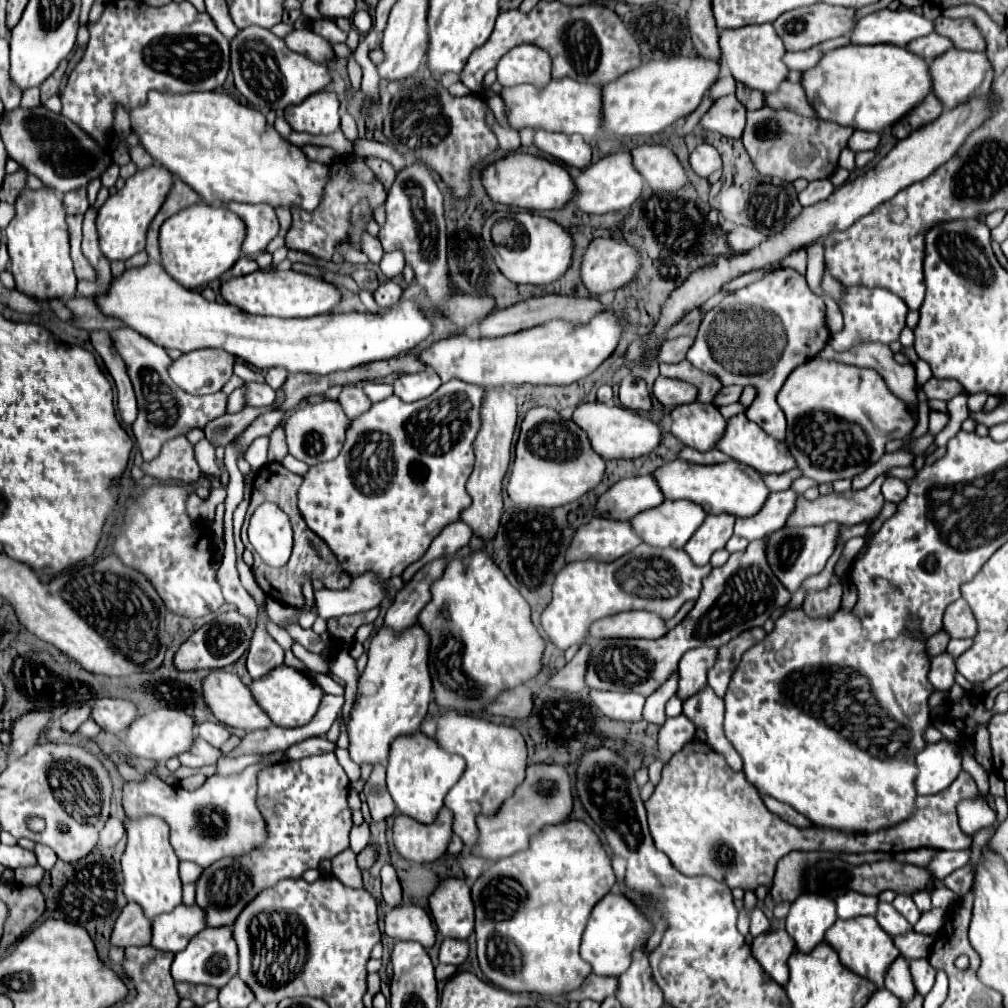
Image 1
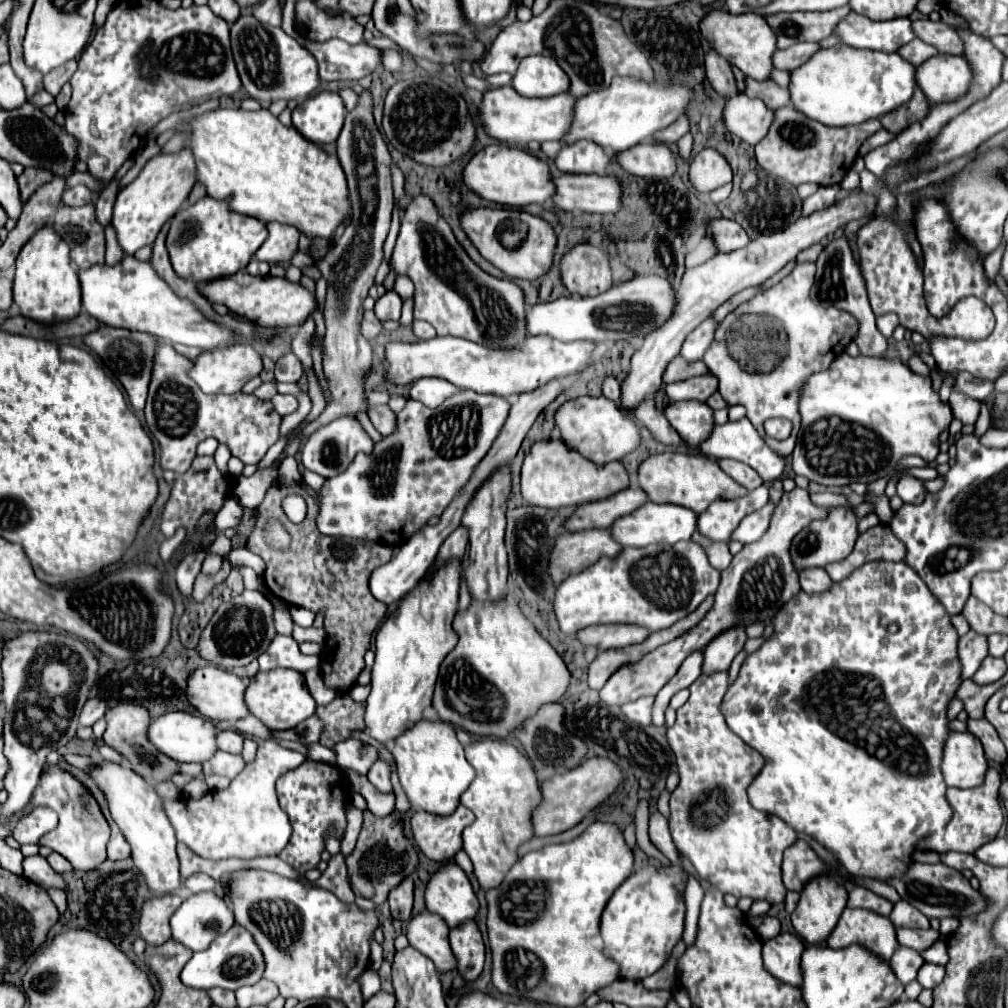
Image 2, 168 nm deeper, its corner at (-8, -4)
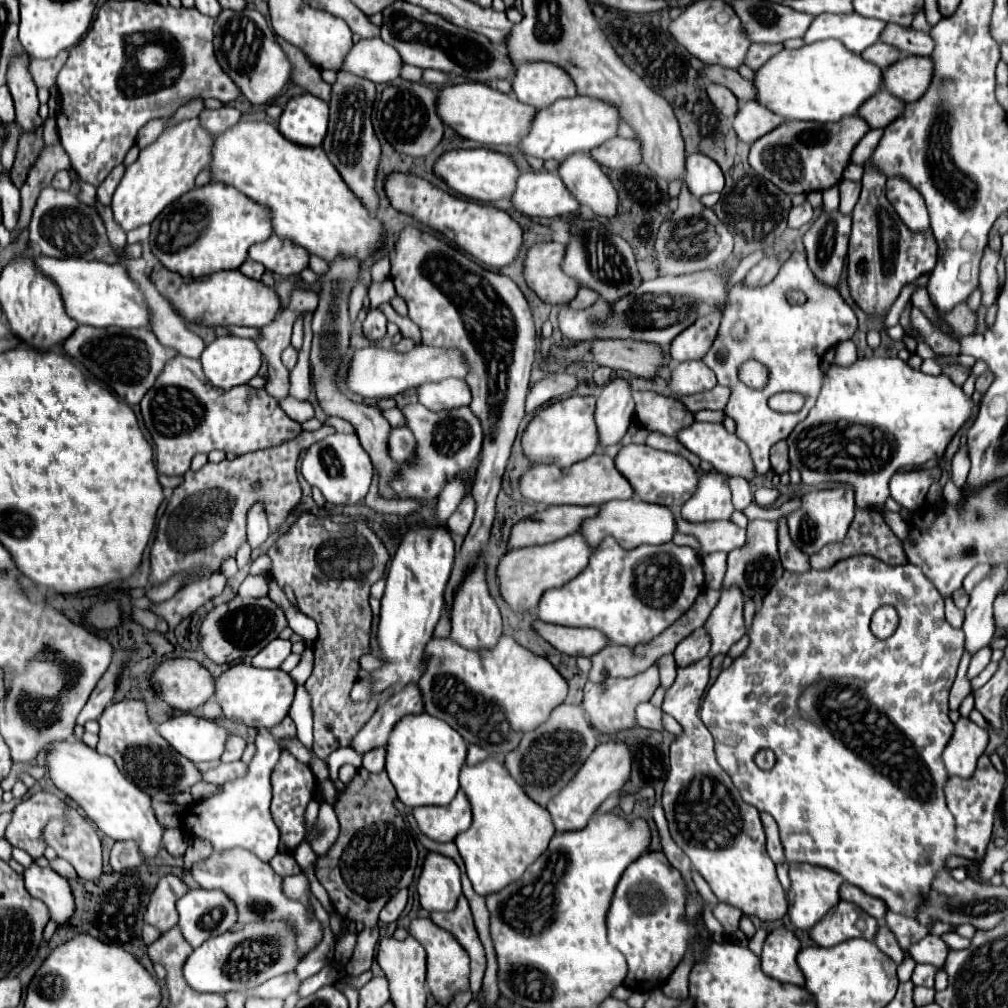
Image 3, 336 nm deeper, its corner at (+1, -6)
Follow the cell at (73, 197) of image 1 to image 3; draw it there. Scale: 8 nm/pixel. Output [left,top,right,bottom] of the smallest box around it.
[51,170,71,190]

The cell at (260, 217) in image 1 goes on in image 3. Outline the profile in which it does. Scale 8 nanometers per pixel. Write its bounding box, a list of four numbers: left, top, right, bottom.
[249,234,309,276]

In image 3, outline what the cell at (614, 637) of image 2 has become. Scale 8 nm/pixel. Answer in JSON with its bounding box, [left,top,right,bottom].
[533,620,609,658]

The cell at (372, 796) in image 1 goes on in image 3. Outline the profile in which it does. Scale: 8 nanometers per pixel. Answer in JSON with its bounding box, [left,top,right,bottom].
[363,746,385,772]

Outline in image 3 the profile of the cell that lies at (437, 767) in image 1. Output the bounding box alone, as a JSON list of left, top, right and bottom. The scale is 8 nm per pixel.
[387,714,467,806]

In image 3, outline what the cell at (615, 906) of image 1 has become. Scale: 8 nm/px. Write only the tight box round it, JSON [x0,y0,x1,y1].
[607,850,707,992]

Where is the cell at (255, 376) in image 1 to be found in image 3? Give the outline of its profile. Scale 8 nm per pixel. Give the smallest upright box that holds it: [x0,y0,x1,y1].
[291,311,313,400]

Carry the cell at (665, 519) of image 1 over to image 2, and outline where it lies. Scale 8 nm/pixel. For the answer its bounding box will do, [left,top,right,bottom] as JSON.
[610,502,698,548]

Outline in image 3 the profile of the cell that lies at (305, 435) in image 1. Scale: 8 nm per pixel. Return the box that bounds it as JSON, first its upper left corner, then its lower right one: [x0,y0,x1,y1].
[301,434,373,506]

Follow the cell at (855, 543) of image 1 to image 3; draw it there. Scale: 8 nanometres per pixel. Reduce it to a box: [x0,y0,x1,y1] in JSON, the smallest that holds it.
[787,358,975,507]

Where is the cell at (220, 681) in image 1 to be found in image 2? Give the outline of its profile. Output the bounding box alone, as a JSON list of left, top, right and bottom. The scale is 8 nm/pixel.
[188,666,252,722]

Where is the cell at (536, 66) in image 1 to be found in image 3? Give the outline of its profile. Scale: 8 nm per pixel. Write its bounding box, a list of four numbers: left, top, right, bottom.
[513,62,577,108]

